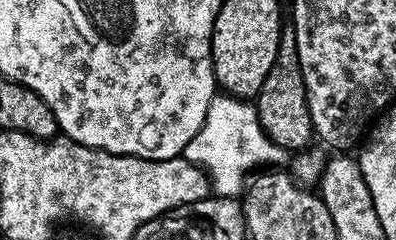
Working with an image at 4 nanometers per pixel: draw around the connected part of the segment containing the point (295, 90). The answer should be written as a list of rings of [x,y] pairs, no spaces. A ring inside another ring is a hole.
[[[293,19],[283,21],[281,38],[278,41],[276,60],[254,99],[257,118],[262,131],[270,140],[287,152],[301,152],[314,140],[314,125],[308,112],[307,92],[304,88],[303,74],[299,70],[299,54],[296,52],[296,30]]]

